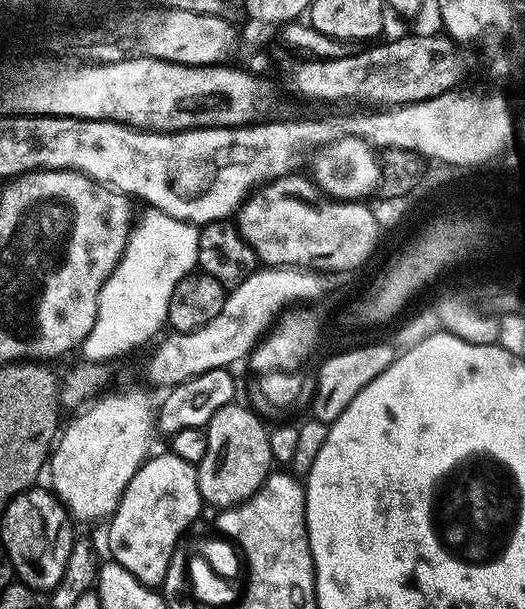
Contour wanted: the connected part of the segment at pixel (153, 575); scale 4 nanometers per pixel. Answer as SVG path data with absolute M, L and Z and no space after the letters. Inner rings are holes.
M164 453L164 455L152 454L139 466L137 473L133 473L129 485L125 485L125 493L120 497L117 509L109 516L108 523L111 524L107 527L107 547L111 550L110 558L114 562L120 563L125 569L129 569L129 573L133 573L133 577L137 577L137 581L141 581L147 587L158 588L165 581L165 573L169 573L169 561L173 557L173 553L180 546L179 538L186 533L187 526L198 517L199 510L204 510L204 507L203 498L199 495L199 473L196 464L189 461L181 461L181 457L170 453Z

